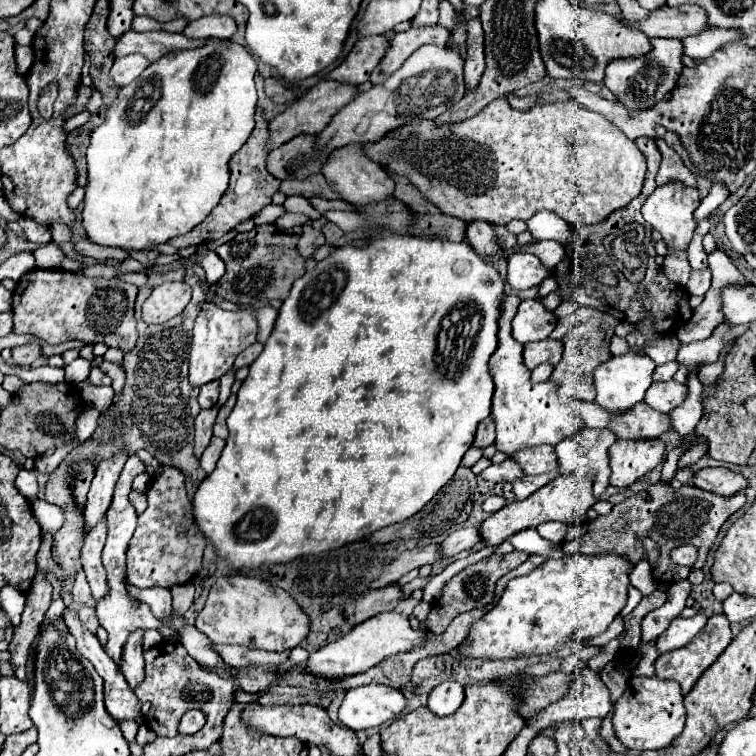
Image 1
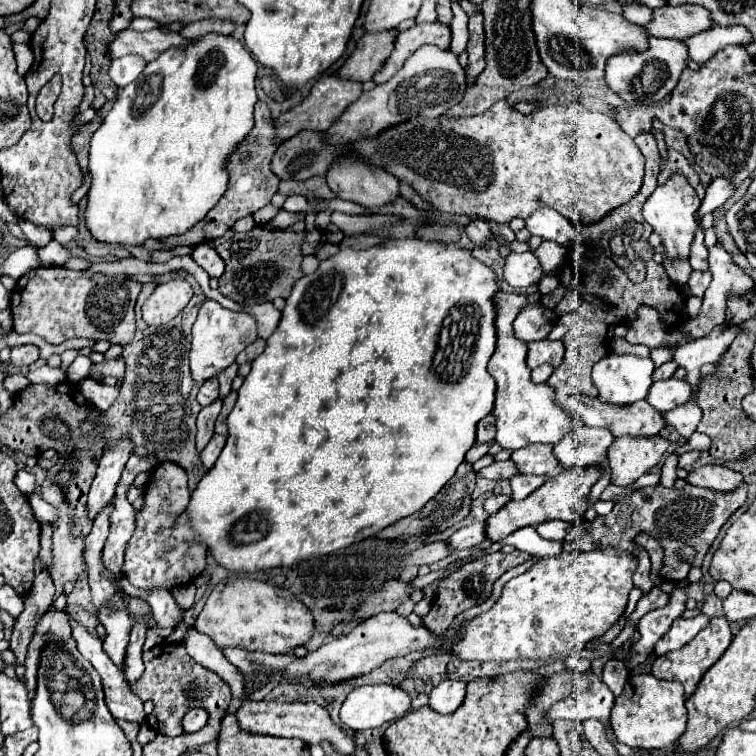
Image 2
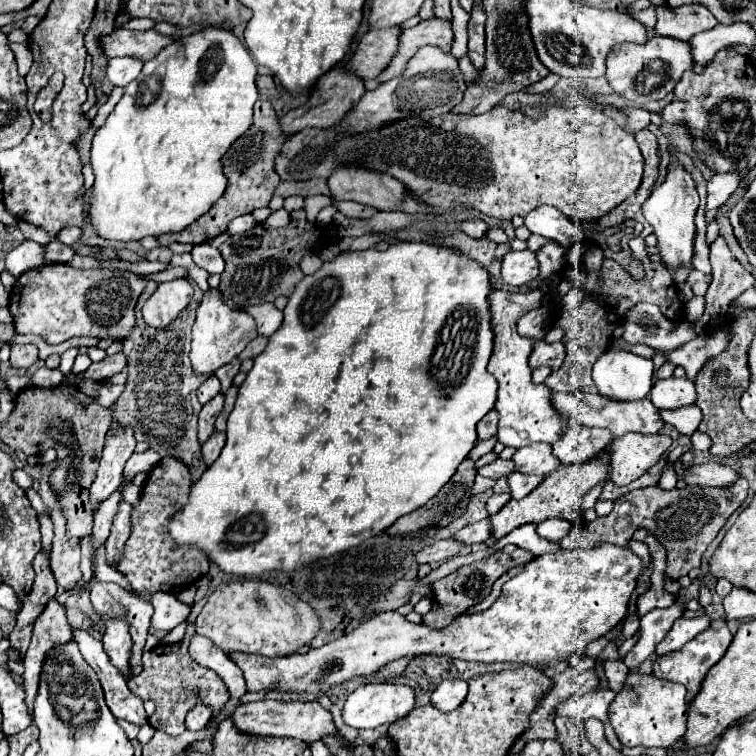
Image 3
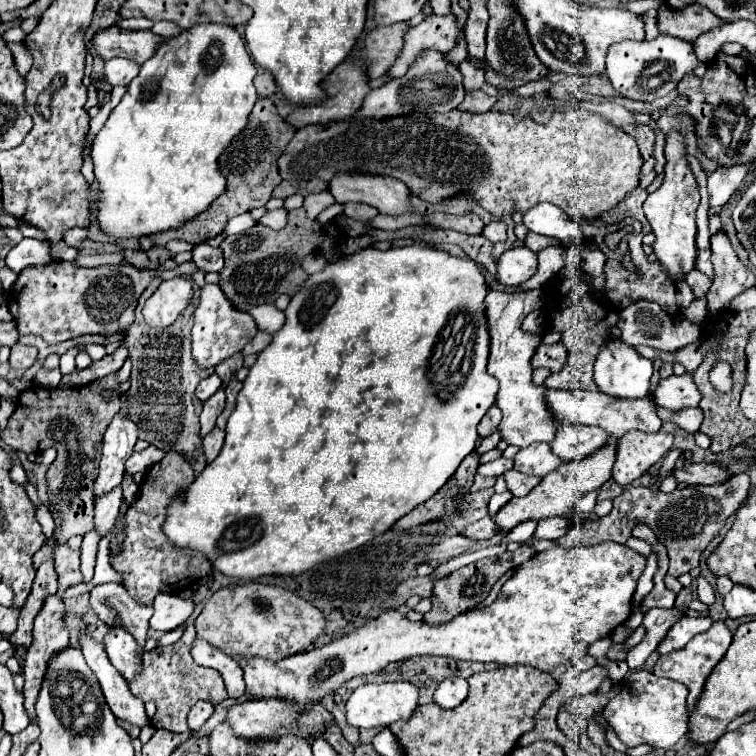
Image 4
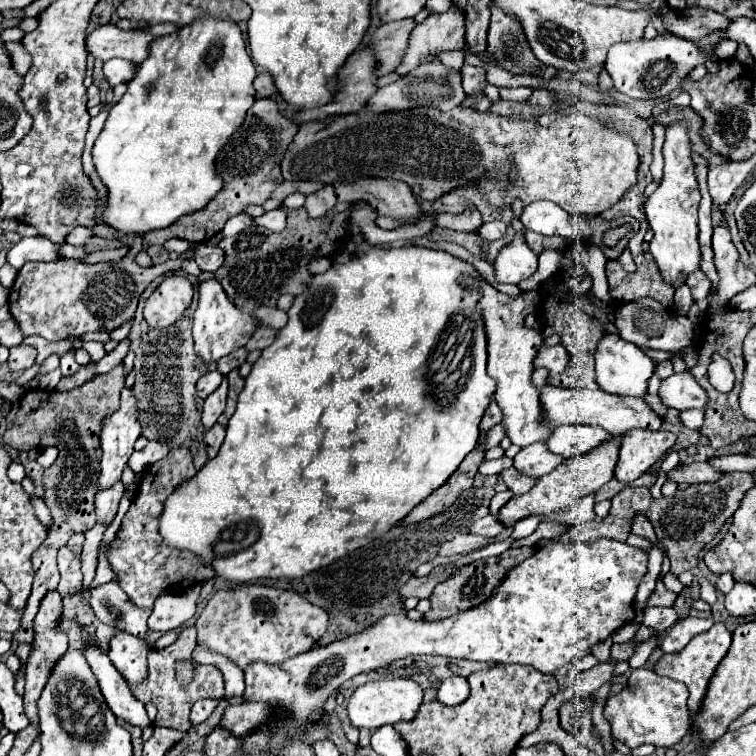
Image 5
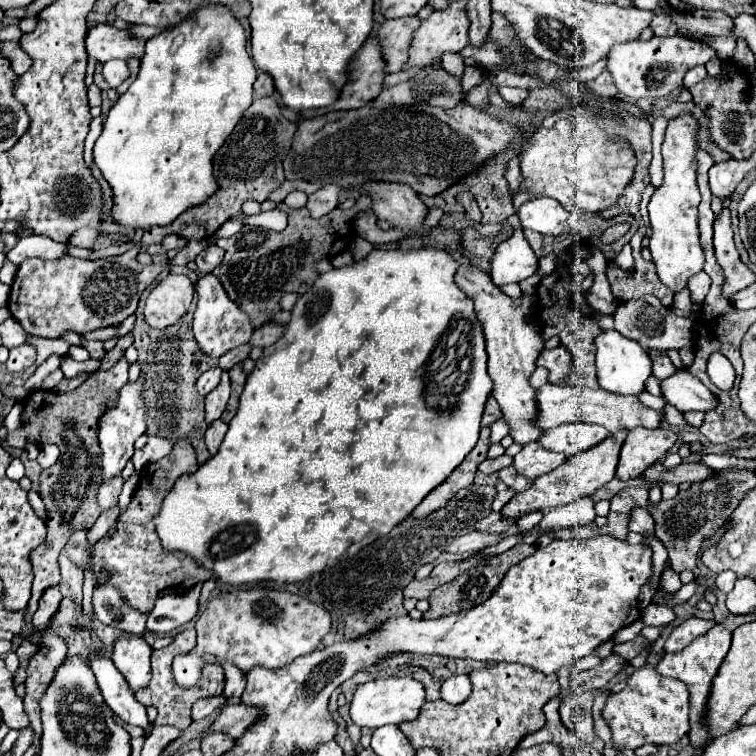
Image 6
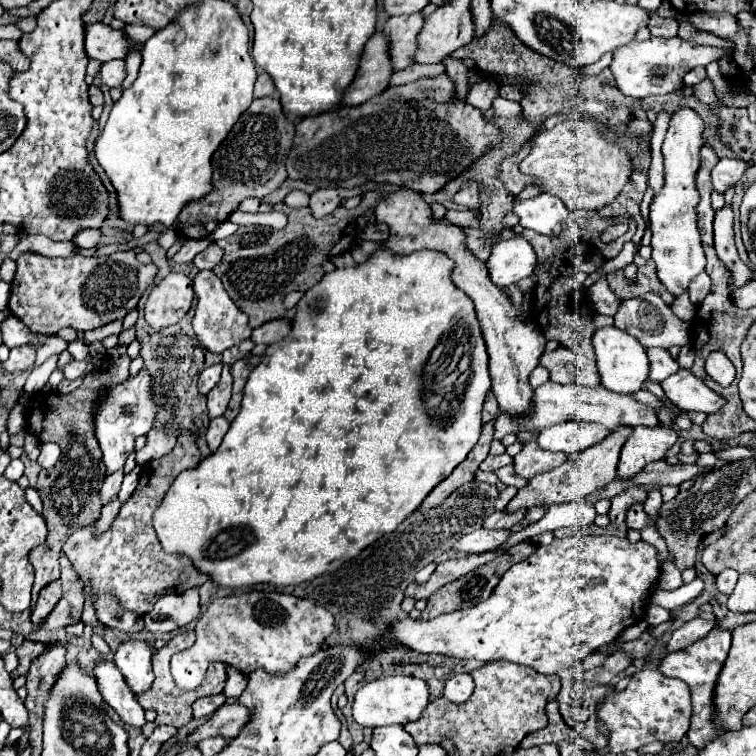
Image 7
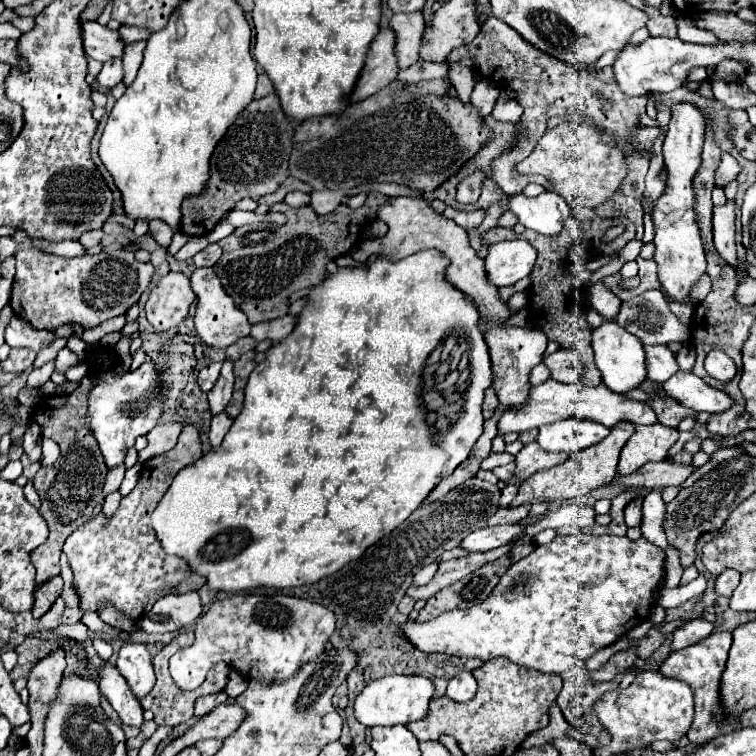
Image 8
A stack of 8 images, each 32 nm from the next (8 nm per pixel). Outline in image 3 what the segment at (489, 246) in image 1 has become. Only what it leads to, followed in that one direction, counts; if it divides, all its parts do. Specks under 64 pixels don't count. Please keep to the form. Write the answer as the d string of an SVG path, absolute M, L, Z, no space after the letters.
M468 220L468 222L460 224L460 230L462 230L462 232L466 232L468 236L472 236L472 238L480 240L480 238L484 238L484 236L486 236L488 224L486 224L484 220Z

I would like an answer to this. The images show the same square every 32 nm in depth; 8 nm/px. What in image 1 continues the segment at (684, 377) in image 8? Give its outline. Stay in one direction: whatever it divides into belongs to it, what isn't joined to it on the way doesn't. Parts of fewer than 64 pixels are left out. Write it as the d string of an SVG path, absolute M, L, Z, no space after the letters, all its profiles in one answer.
M676 380L670 382L654 382L646 396L644 402L660 412L670 412L676 406L680 406L684 402L684 398L688 396L688 388L684 384L678 384Z

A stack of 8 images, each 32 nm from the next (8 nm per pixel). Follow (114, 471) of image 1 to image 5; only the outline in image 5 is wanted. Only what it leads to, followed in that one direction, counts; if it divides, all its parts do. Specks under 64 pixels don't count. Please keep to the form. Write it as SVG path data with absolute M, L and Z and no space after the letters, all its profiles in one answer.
M124 388L120 396L120 410L104 420L104 430L100 436L102 460L98 490L110 488L120 480L122 470L134 452L134 442L138 440L140 430L142 426L136 418L136 400L132 398L130 388Z

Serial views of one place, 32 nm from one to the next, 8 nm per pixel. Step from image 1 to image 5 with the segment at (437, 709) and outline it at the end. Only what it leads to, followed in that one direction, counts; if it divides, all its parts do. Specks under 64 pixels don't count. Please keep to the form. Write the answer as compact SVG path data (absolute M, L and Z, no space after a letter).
M450 676L438 686L436 700L444 706L456 706L462 704L468 698L468 694L470 694L468 680L462 676Z

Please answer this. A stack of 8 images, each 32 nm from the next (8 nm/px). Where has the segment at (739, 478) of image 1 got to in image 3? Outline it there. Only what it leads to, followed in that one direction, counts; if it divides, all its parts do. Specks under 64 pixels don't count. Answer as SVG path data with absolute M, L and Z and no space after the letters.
M700 464L686 470L680 480L684 480L690 486L710 486L710 488L730 488L736 484L740 474L728 466L722 464Z

